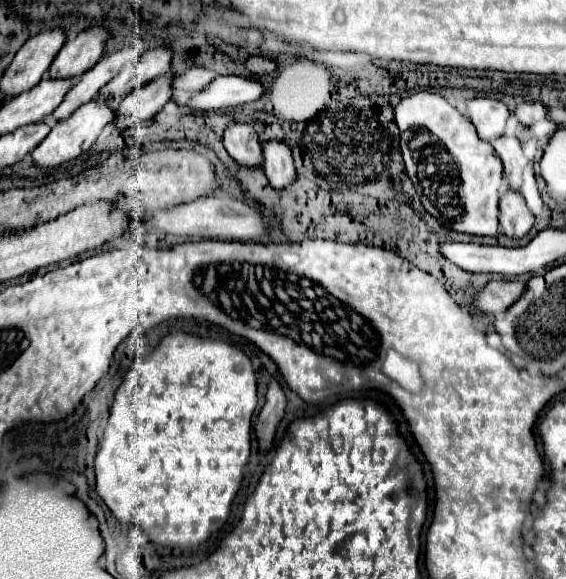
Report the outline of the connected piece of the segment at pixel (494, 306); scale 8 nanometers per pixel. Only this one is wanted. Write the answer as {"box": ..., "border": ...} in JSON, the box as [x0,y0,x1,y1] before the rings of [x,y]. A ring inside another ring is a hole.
{"box":[474,281,526,313],"border":[[[490,281],[482,289],[478,305],[474,307],[480,309],[482,313],[506,311],[510,305],[516,303],[516,299],[520,299],[520,295],[526,291],[524,287],[526,287],[524,281]]]}

